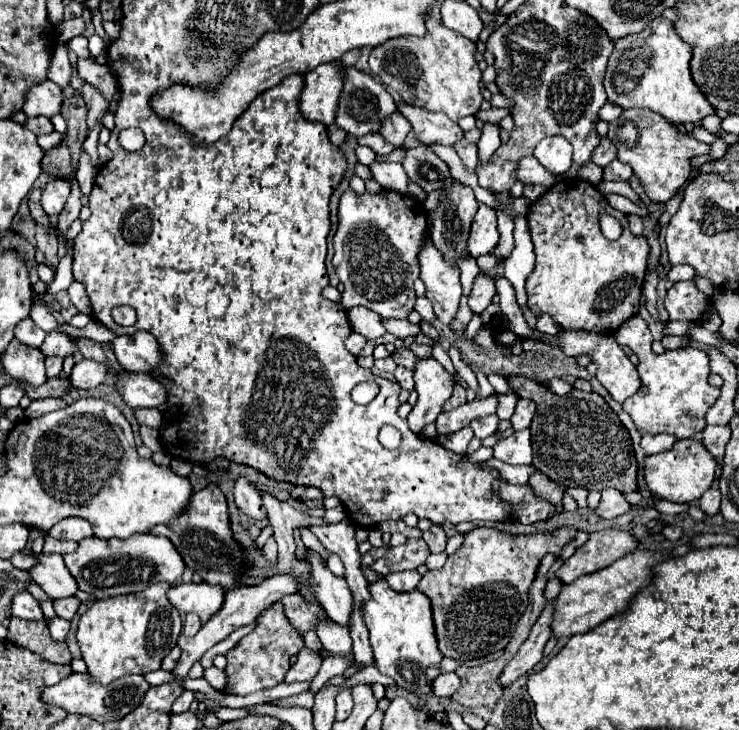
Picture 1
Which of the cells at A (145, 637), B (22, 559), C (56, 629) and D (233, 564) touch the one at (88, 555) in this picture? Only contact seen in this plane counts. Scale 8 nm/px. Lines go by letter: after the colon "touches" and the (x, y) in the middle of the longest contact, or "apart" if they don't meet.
A: touches (136, 592)
B: apart
C: apart
D: touches (171, 546)

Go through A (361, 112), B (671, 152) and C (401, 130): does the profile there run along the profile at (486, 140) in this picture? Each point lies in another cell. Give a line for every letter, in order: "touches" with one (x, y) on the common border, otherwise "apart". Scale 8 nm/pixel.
A: apart
B: apart
C: apart

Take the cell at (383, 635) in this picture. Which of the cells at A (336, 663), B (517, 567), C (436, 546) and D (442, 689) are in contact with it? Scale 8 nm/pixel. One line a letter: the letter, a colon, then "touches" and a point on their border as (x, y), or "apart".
A: apart
B: touches (432, 620)
C: apart
D: touches (431, 681)

